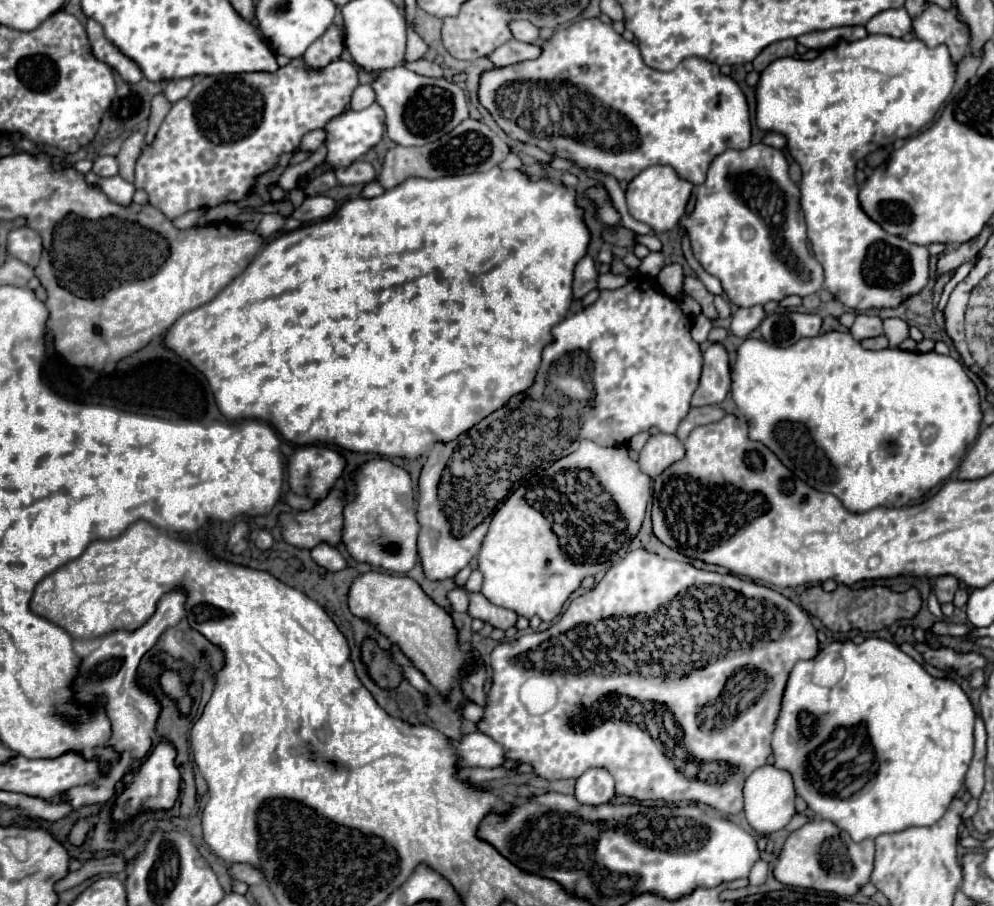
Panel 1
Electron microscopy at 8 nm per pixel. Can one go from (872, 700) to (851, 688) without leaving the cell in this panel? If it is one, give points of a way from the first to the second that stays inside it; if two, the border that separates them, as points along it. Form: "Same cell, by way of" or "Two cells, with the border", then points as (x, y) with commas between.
Same cell, by way of (861, 699)

